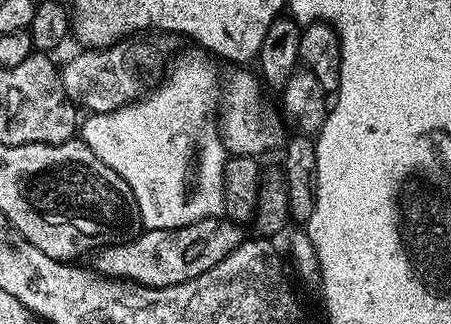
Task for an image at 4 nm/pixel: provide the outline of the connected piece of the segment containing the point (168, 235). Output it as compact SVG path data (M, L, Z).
M204 218L174 230L142 229L127 242L120 242L118 246L104 246L102 250L96 251L91 266L104 278L138 282L140 286L163 288L183 284L215 268L219 260L223 260L236 246L246 241L247 234L241 230L244 229L238 223L221 218Z

